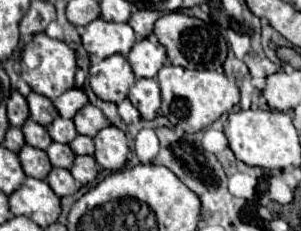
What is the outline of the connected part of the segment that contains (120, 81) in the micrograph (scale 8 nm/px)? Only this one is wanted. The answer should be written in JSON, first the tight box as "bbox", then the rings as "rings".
{"bbox":[90,54,136,102],"rings":[[[114,54],[90,66],[90,86],[94,94],[108,102],[122,102],[128,90],[134,86],[136,76],[126,60],[126,56]]]}

